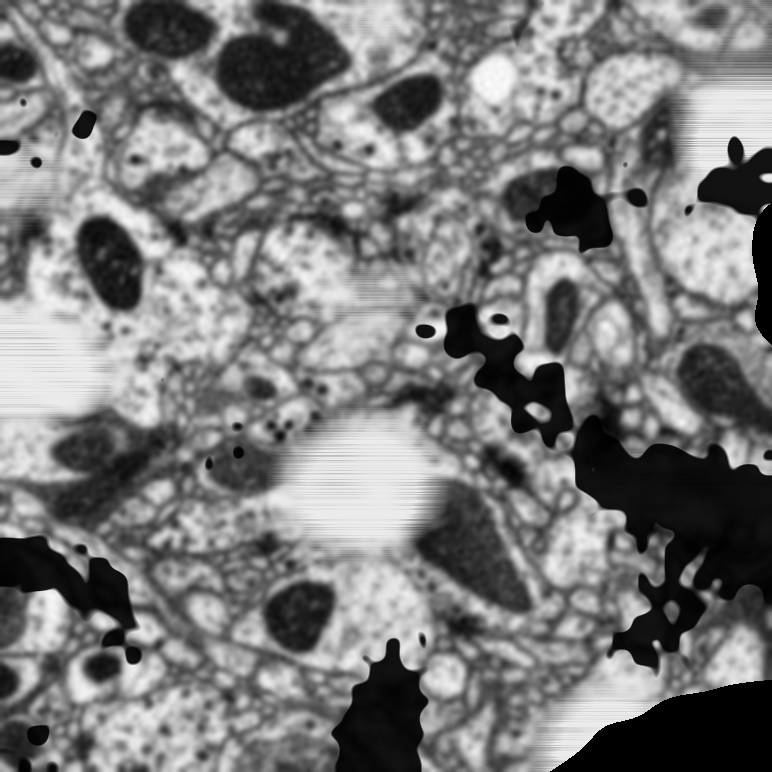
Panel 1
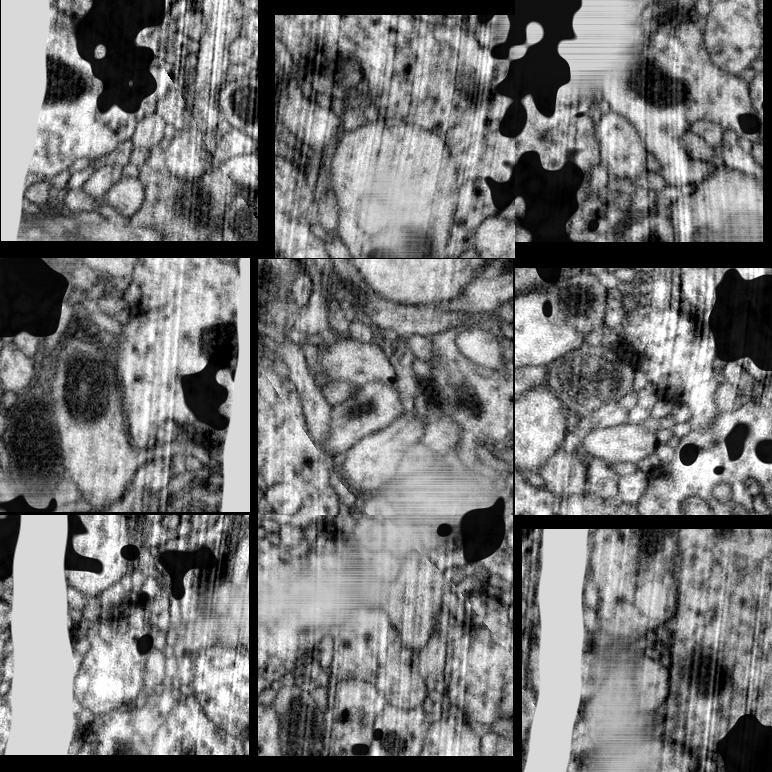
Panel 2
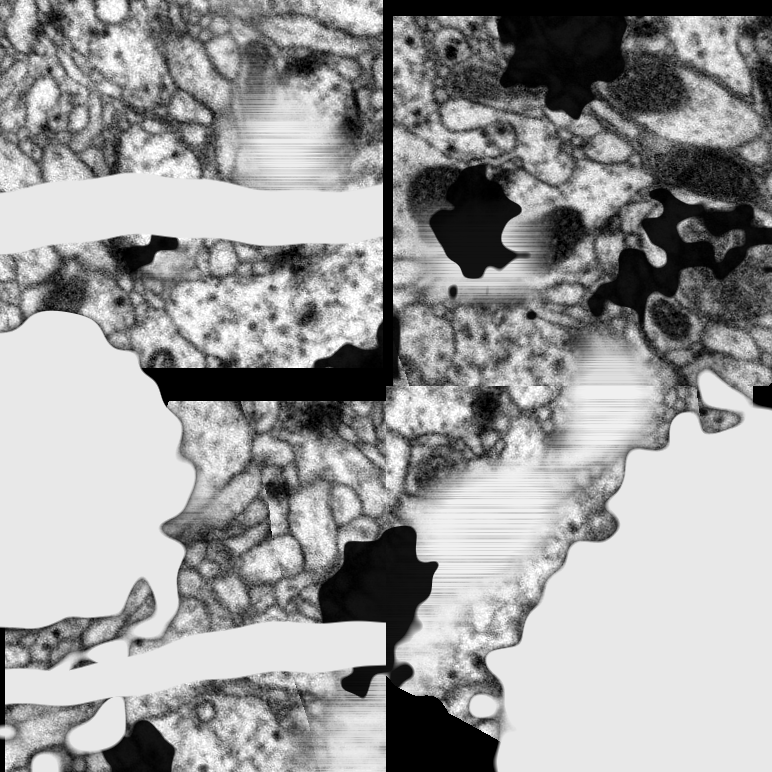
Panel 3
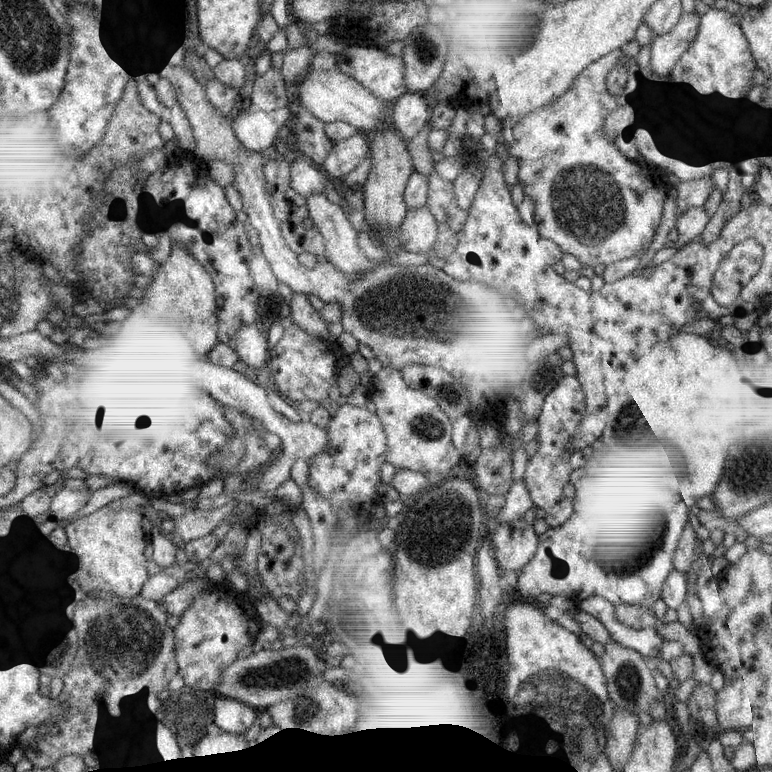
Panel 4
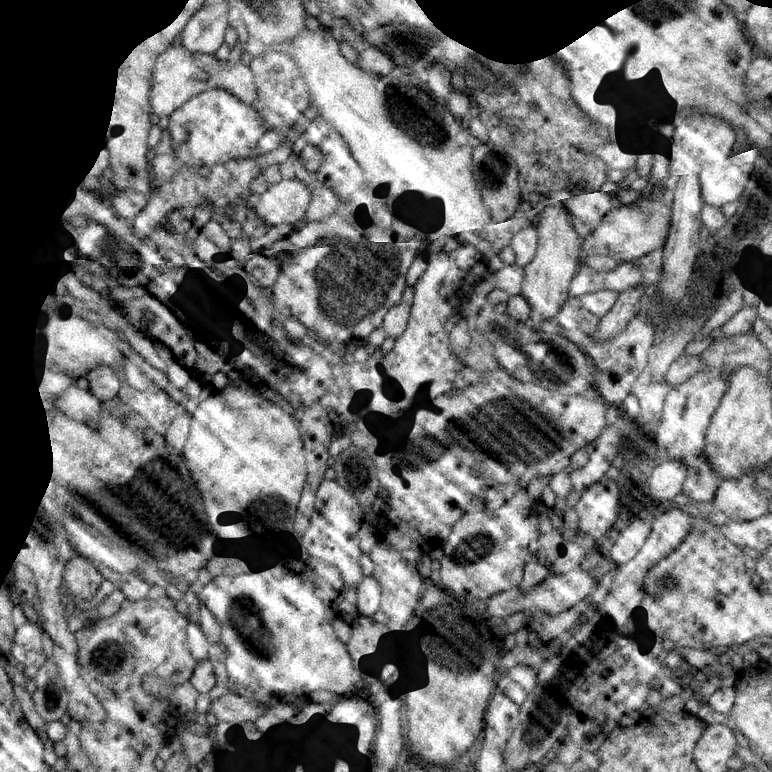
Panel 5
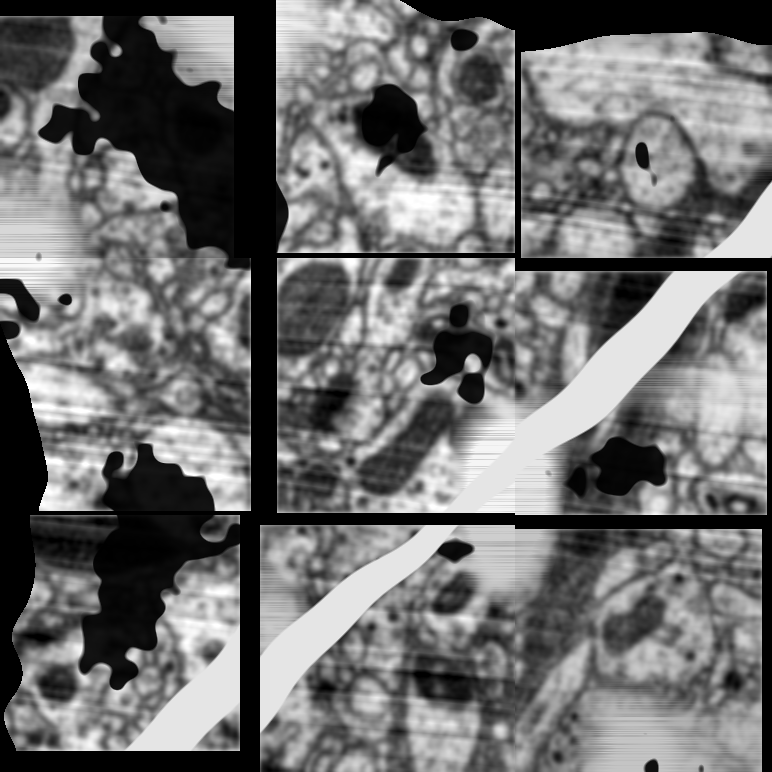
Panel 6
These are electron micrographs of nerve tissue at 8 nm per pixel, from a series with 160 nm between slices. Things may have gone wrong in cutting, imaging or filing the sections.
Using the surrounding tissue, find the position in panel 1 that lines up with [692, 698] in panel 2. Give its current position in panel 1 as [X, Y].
[235, 94]

